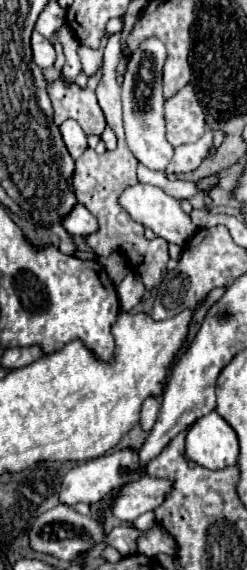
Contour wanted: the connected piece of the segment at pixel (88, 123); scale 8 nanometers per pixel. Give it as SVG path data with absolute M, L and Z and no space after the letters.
M102 66L94 76L88 78L86 88L80 88L76 82L64 82L62 78L48 84L48 94L54 108L54 124L60 126L64 120L76 120L86 136L102 136L106 120L102 108L96 100L96 86L102 78Z

